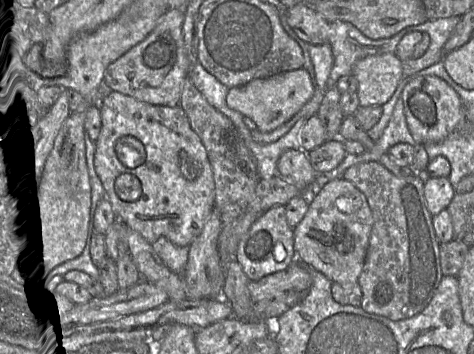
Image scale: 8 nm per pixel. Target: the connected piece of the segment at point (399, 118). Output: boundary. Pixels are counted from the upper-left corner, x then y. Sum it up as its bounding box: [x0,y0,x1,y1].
[325,97,420,178]

